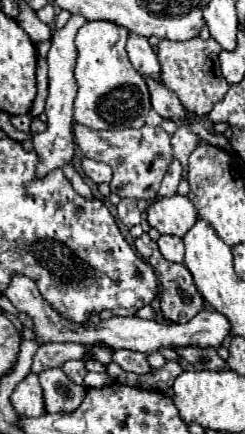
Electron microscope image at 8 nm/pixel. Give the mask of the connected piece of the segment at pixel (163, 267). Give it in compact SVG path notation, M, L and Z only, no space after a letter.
M144 232L140 238L136 238L134 242L136 250L142 254L142 258L154 268L154 272L158 274L158 280L160 280L160 286L162 286L162 292L160 292L160 310L164 314L166 320L170 322L188 322L192 320L200 310L204 310L204 298L202 294L196 290L194 286L194 280L192 280L192 274L190 270L184 266L184 264L174 264L174 262L168 262L160 250L158 250L158 244Z

